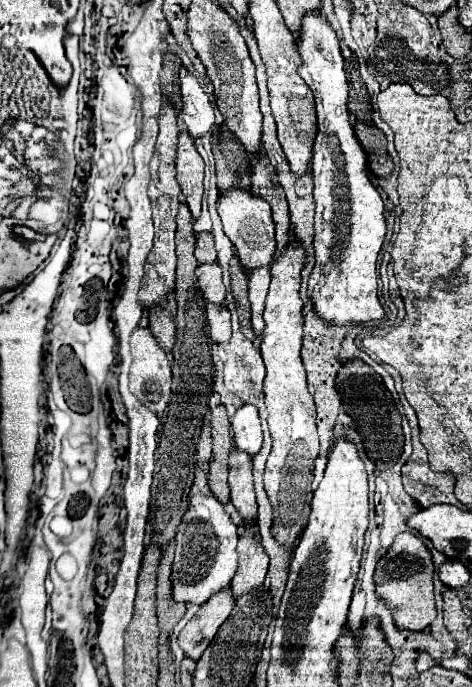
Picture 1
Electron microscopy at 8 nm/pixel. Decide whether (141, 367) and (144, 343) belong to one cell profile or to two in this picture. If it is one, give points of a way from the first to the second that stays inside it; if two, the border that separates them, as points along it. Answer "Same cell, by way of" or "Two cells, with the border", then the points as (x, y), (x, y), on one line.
Same cell, by way of (147, 355)

